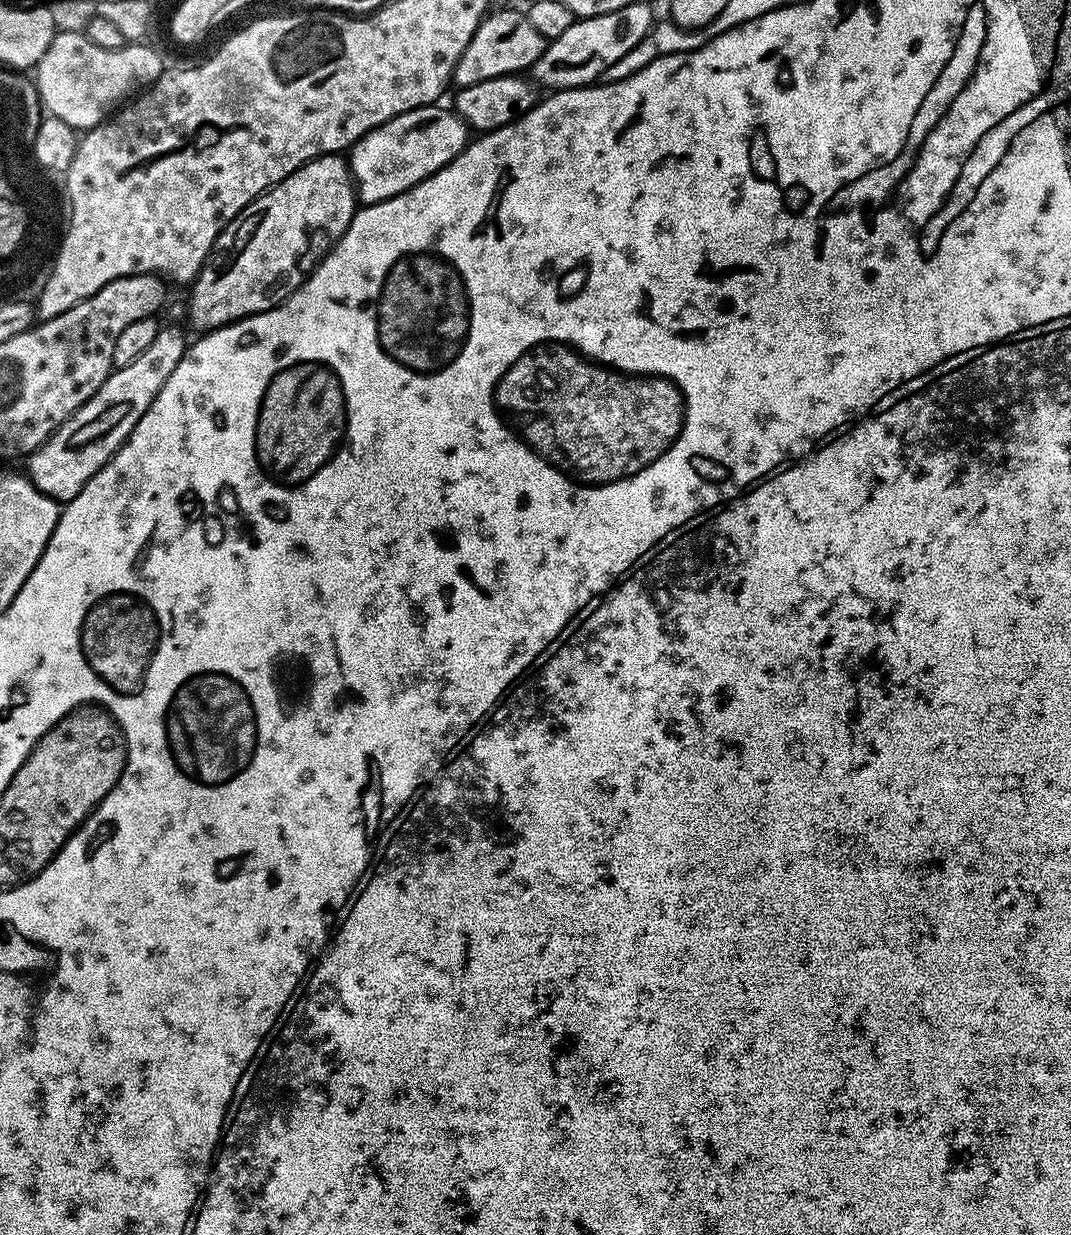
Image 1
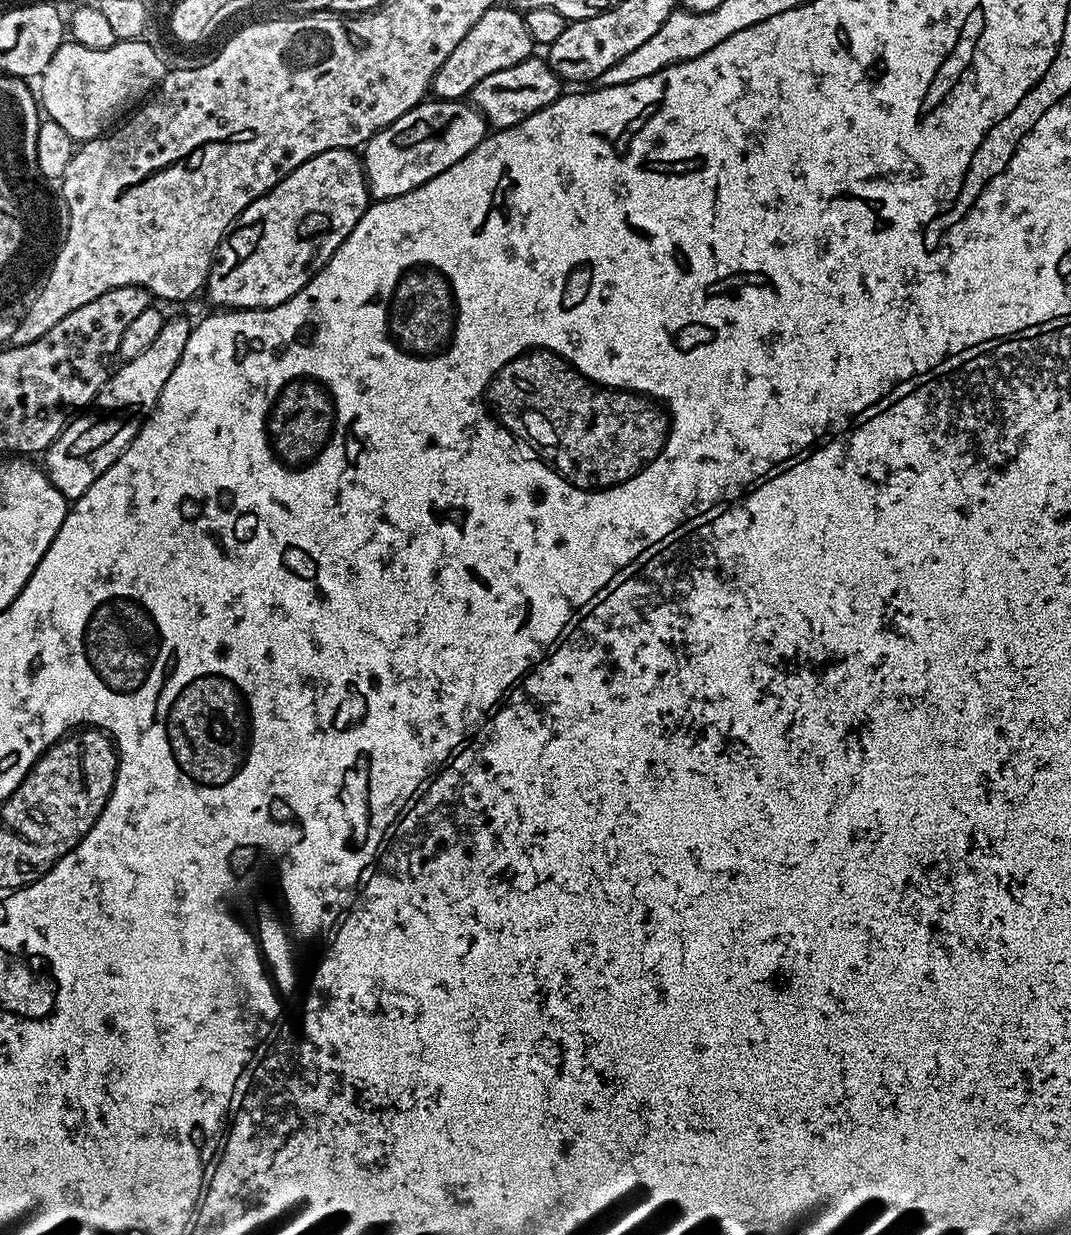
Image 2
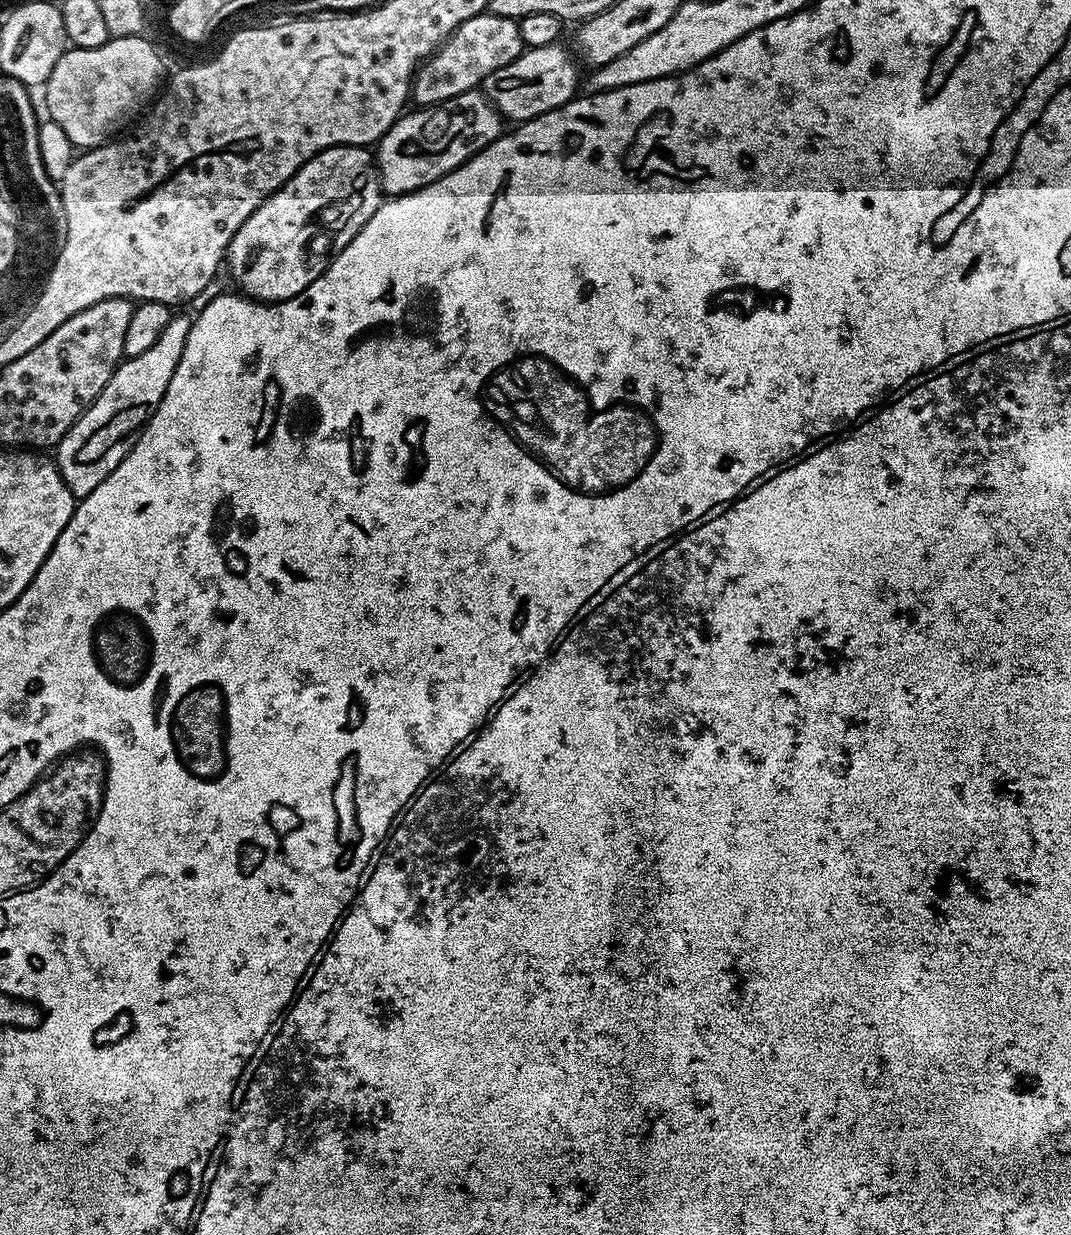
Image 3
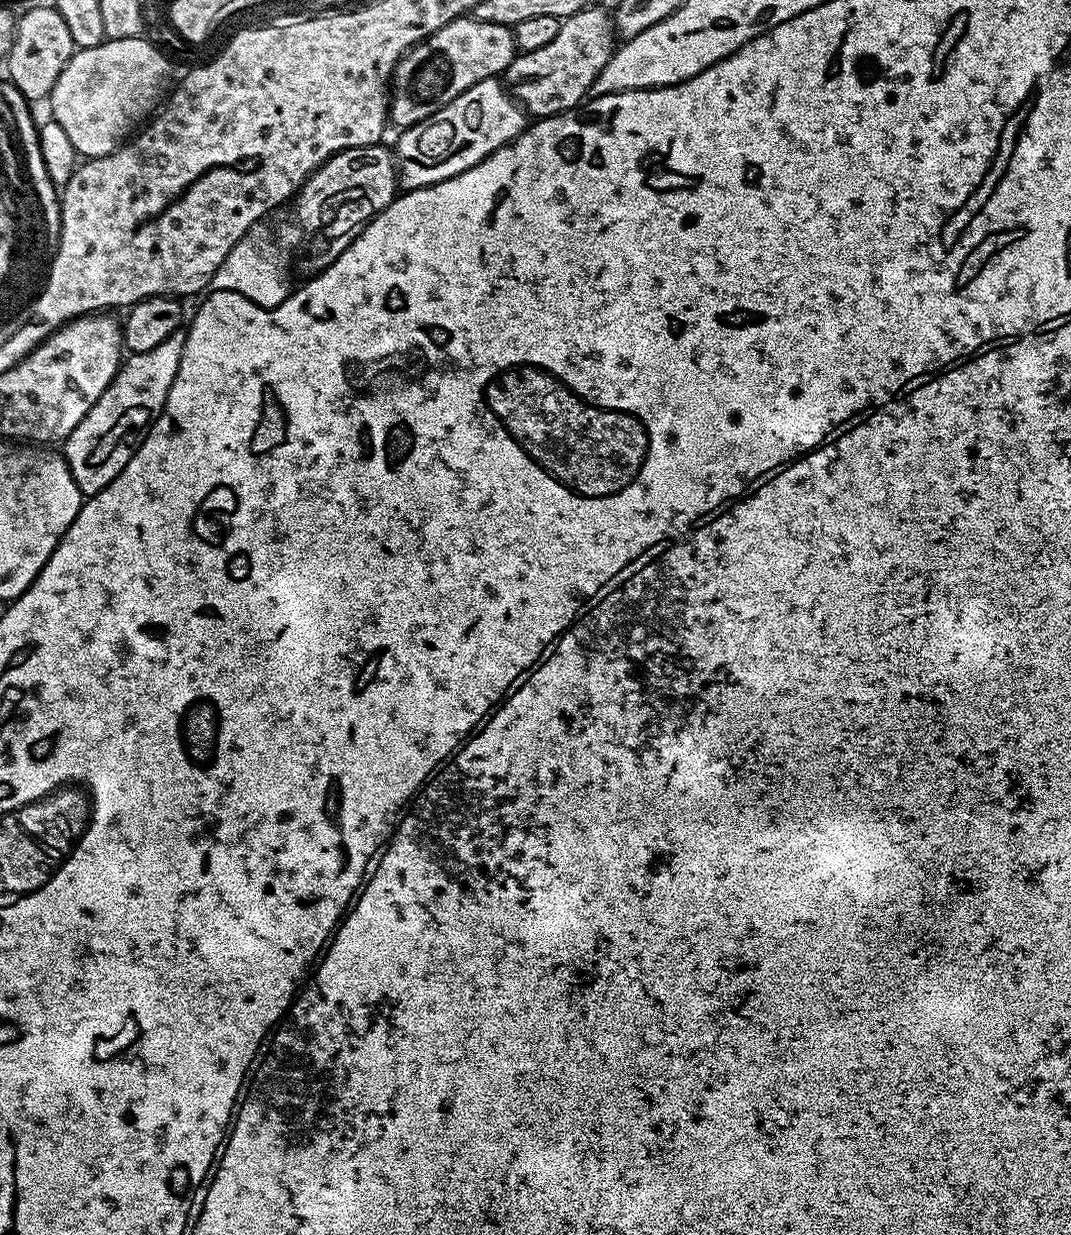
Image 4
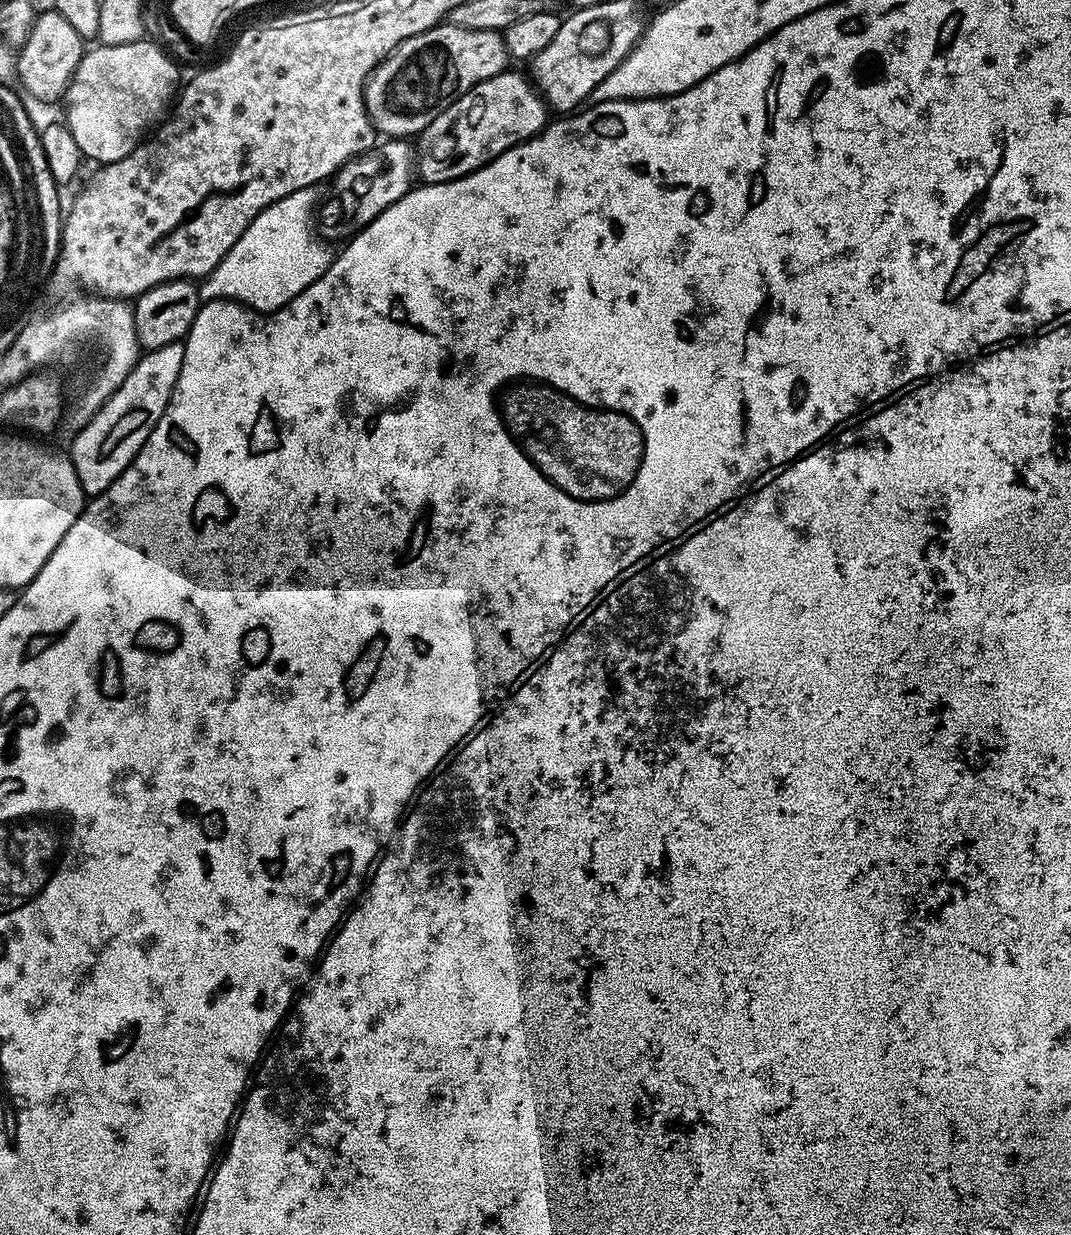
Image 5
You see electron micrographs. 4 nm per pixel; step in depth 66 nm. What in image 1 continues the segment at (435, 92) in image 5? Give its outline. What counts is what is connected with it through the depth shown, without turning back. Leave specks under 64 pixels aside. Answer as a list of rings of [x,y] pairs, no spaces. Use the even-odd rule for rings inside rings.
[[[504,8],[501,12],[489,11],[480,21],[474,38],[470,38],[470,46],[466,46],[462,58],[458,58],[458,66],[452,75],[455,87],[474,86],[486,82],[486,78],[527,73],[543,54],[545,43],[544,36],[534,30],[530,18],[523,11],[515,12],[512,8]]]

